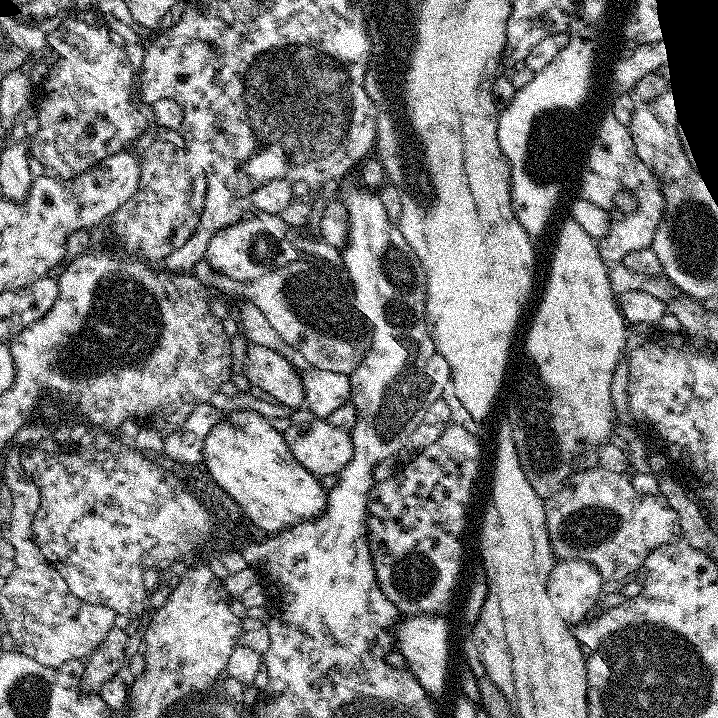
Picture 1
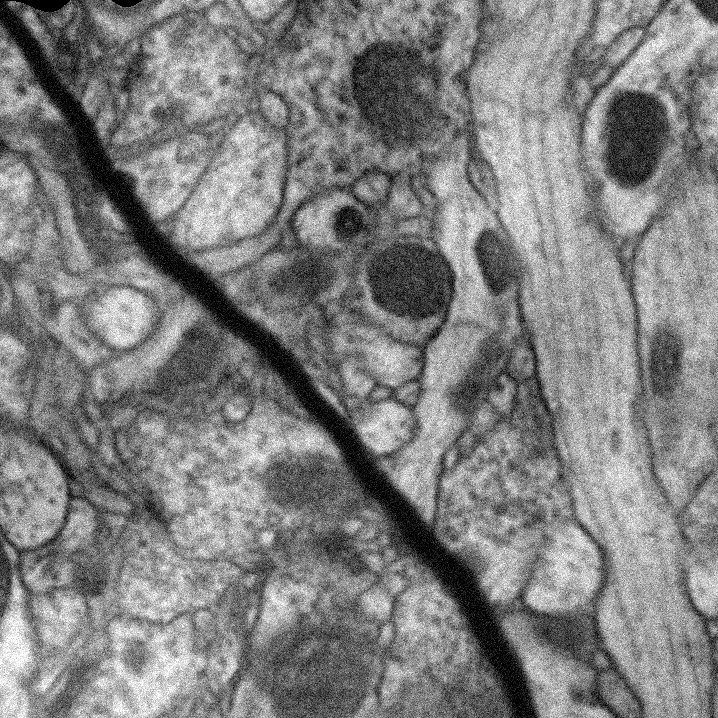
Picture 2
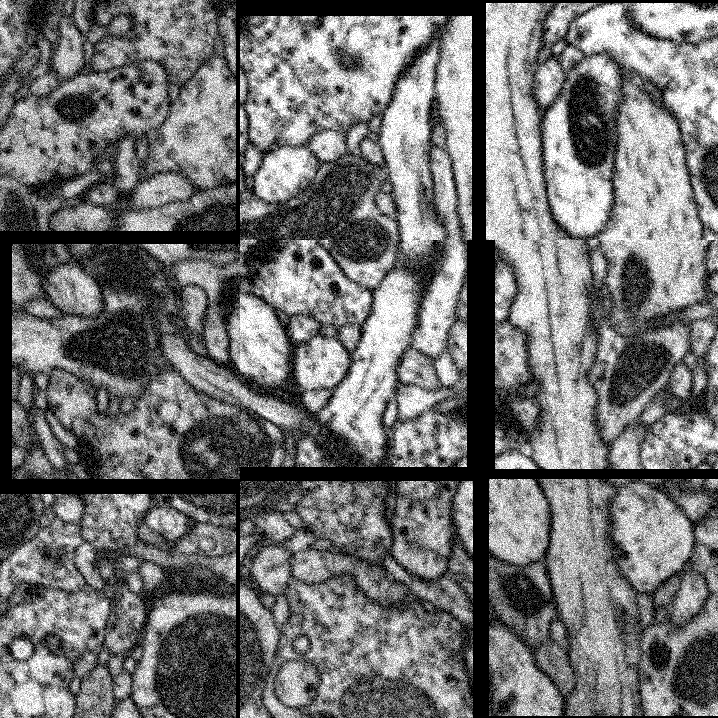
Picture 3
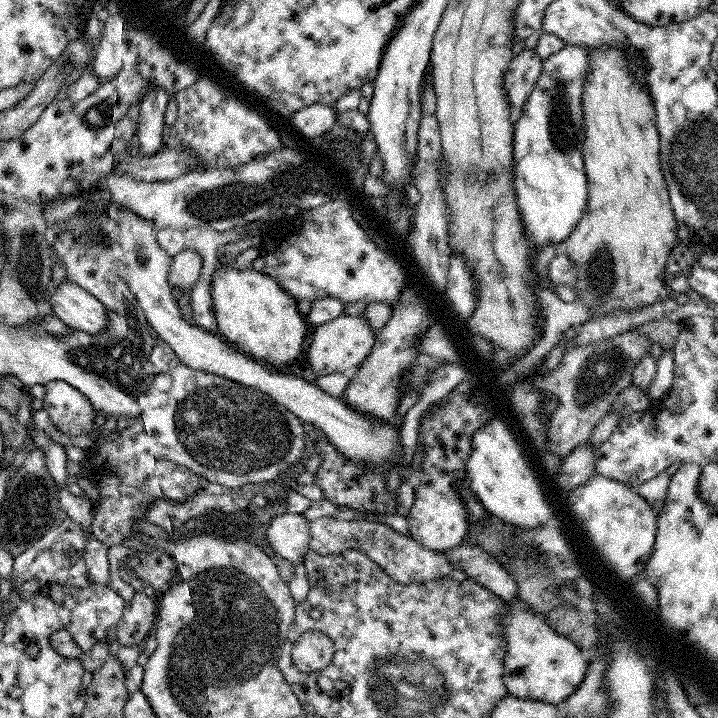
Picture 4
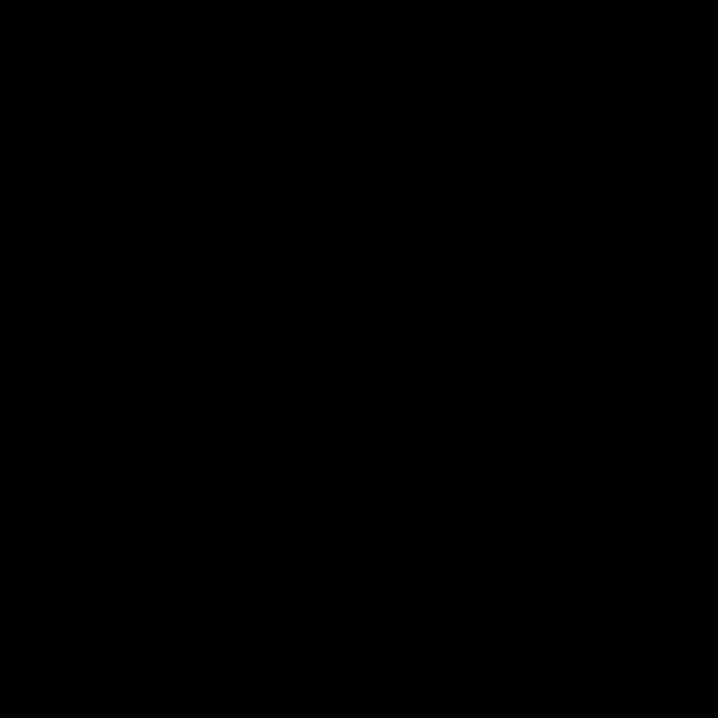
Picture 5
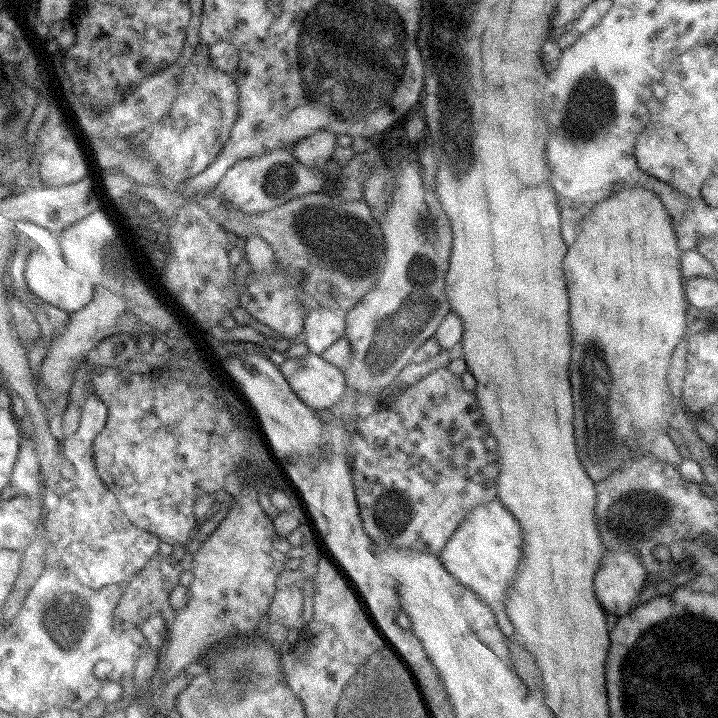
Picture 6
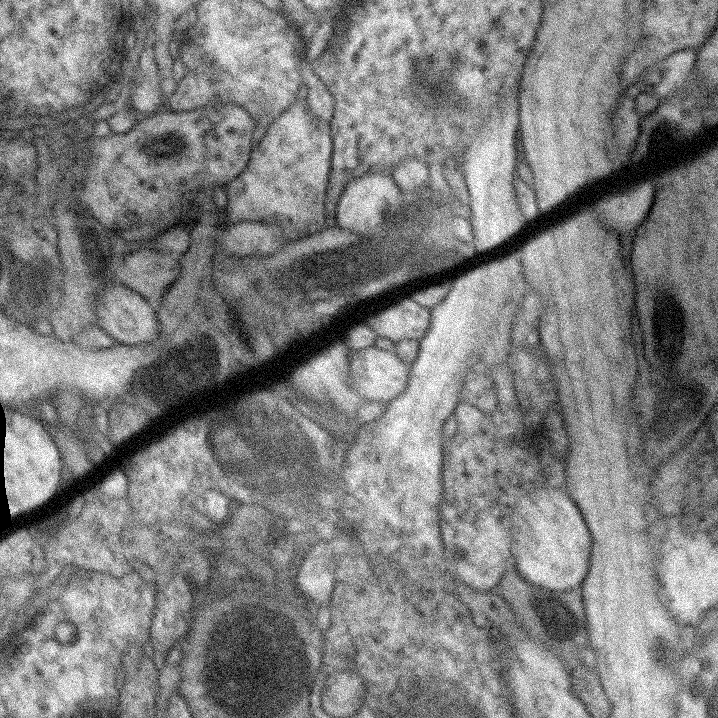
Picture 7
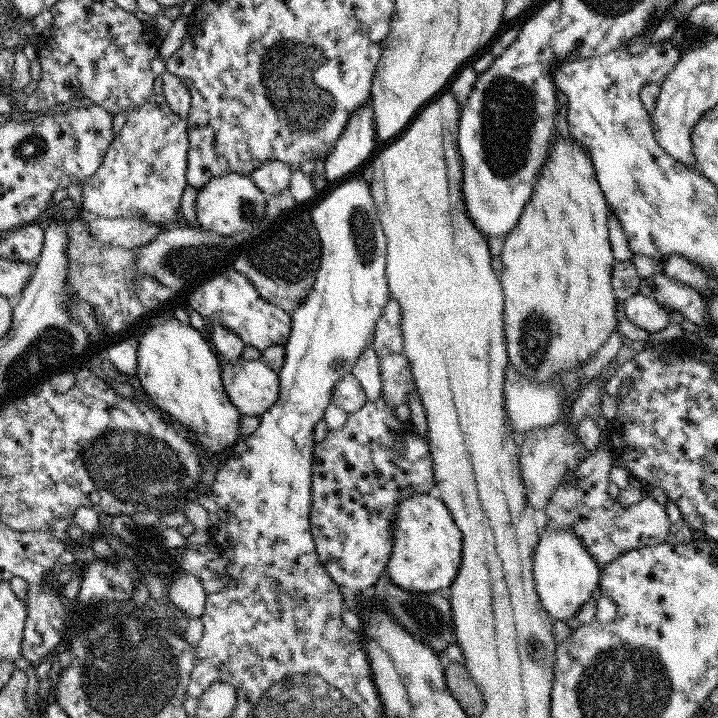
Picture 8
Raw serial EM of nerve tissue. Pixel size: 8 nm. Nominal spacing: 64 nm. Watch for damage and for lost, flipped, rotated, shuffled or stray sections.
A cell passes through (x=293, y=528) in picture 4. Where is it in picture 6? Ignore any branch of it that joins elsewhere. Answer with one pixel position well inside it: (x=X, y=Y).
(x=287, y=608)

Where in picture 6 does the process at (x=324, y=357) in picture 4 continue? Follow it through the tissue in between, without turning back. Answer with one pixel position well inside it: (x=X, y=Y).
(x=322, y=386)

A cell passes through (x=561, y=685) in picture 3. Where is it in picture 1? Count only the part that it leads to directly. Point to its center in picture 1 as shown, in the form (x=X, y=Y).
(x=492, y=700)

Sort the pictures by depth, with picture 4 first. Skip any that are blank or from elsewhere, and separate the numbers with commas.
4, 3, 7, 8, 2, 1, 6

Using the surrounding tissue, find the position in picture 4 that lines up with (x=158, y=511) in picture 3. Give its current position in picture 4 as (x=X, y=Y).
(x=168, y=469)

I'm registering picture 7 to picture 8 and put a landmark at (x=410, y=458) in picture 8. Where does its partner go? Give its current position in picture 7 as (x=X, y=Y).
(x=544, y=459)

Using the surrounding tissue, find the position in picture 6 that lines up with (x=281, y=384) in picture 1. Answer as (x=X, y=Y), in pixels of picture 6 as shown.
(x=279, y=318)

